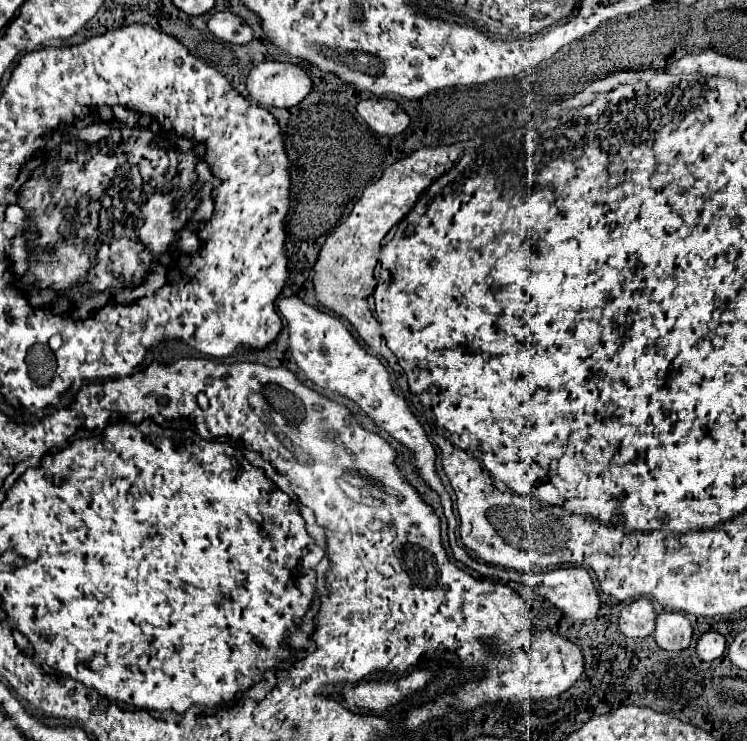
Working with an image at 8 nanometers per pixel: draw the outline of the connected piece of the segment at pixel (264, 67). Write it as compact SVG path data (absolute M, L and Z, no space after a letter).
M261 62L249 72L247 90L265 108L291 108L309 94L311 80L295 64Z

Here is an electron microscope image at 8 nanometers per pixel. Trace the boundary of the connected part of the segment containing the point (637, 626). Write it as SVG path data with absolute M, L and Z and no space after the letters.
M647 598L625 604L619 614L619 630L631 638L645 638L655 630L655 610Z

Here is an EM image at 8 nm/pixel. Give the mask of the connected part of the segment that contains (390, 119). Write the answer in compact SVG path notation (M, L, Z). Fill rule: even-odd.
M369 98L357 104L357 112L369 128L381 136L397 136L409 126L409 116L389 98Z

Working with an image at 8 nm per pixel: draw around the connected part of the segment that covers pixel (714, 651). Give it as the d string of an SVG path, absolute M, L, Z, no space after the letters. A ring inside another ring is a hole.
M705 632L695 646L695 652L701 660L715 660L725 652L725 638L717 632Z

